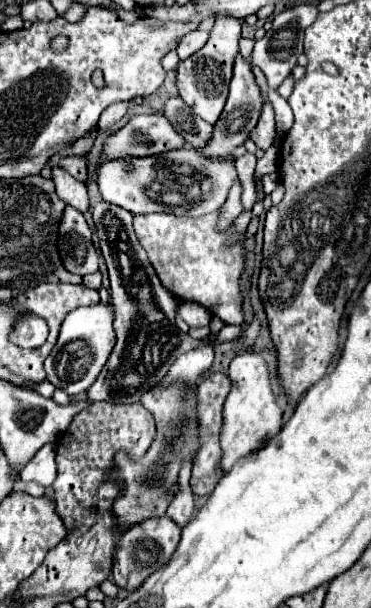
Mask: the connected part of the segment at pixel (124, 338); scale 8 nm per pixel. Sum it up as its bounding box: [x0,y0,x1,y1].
[87,201,201,403]

